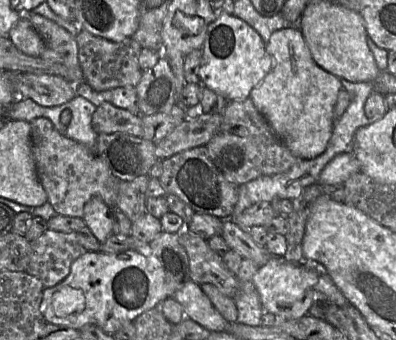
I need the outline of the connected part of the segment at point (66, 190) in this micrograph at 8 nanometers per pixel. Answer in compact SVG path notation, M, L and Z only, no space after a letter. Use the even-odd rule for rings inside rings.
M37 118L30 122L31 142L37 176L44 188L48 203L62 216L82 218L85 204L98 198L115 208L119 180L110 167L84 145L61 135L47 118Z

